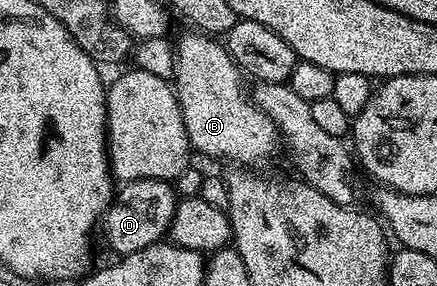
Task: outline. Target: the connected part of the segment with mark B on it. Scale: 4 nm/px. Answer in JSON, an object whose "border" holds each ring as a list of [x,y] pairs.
{"border":[[[187,31],[175,38],[176,75],[174,88],[182,111],[188,143],[193,150],[208,157],[221,157],[240,167],[256,167],[259,161],[276,153],[281,144],[276,124],[256,108],[249,90],[244,90],[245,78],[236,60],[220,45],[215,36],[199,31]]]}

